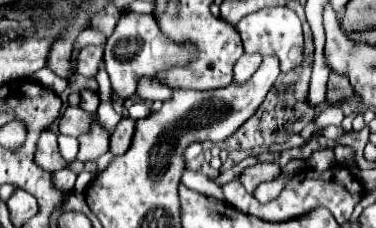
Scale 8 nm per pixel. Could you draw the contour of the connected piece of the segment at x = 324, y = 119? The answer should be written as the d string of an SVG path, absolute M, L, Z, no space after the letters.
M325 106L321 114L309 122L300 135L309 141L315 129L330 125L340 126L344 118L345 114L339 106Z

